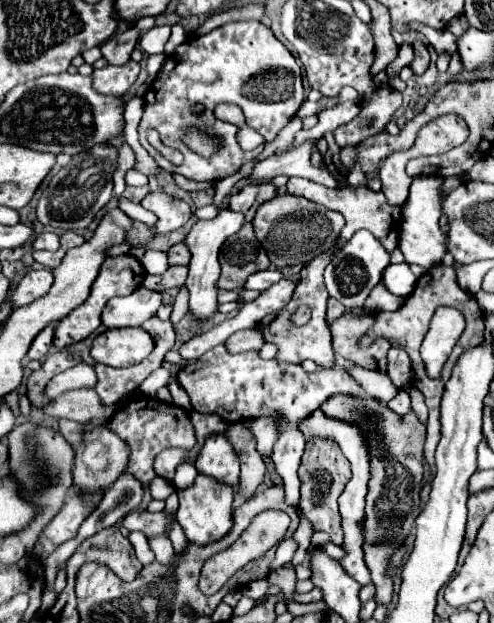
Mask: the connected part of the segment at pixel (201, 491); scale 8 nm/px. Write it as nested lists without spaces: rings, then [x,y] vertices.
[[[197,476],[195,482],[179,490],[179,508],[177,508],[177,522],[181,524],[185,536],[193,544],[211,544],[221,540],[231,528],[233,528],[233,502],[235,502],[235,490],[227,484],[217,484],[217,480],[209,480],[209,476]]]

